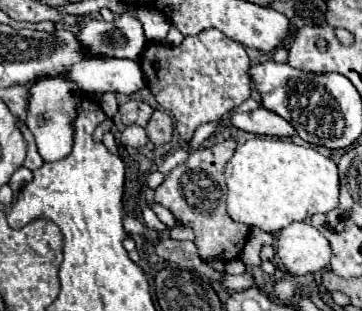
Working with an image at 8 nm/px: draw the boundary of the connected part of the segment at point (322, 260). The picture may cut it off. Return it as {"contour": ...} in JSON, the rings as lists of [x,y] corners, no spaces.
{"contour":[[[294,221],[280,231],[276,253],[288,273],[306,275],[324,271],[330,265],[328,239],[306,221]]]}

